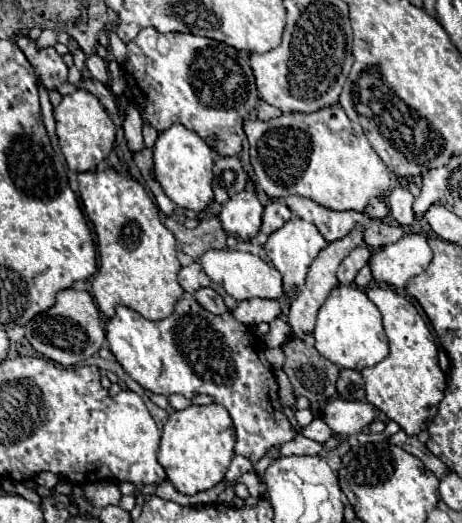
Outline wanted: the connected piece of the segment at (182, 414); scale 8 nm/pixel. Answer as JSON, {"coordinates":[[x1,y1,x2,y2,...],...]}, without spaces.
{"coordinates":[[204,405,204,407,186,407,174,411,162,429,158,463,164,467,168,481,184,495,196,495,200,491,212,489,220,483,230,467,234,455,236,433,230,419,230,413,222,405]]}

